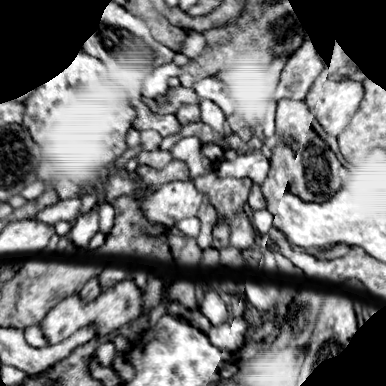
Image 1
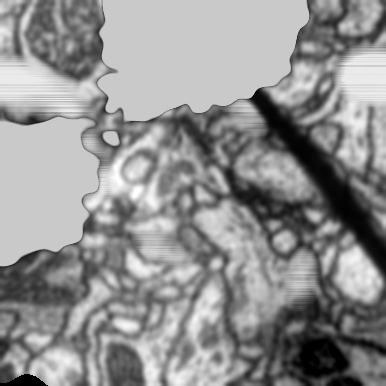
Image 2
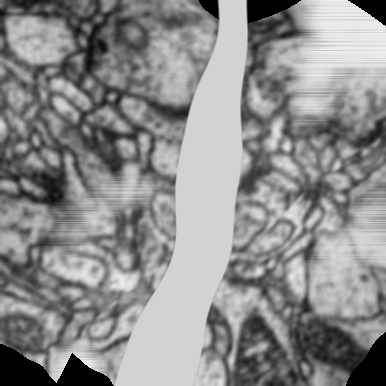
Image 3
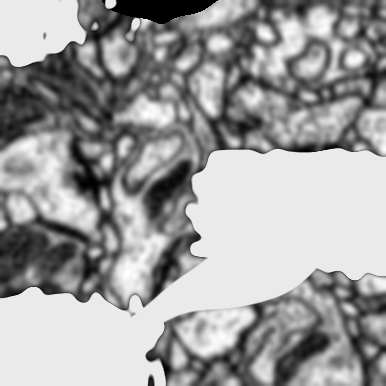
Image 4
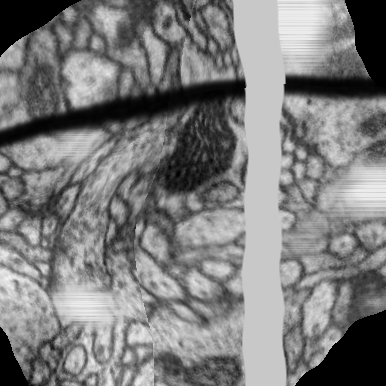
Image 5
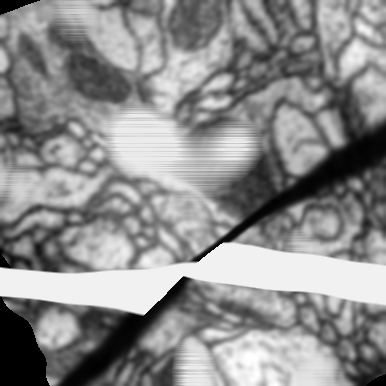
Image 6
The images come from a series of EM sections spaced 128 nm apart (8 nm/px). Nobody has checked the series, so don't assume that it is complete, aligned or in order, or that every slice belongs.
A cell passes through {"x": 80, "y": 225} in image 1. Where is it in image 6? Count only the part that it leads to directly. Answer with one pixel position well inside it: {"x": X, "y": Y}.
{"x": 102, "y": 246}

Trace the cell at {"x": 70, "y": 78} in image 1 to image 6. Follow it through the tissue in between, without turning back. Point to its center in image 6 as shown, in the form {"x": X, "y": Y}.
{"x": 57, "y": 328}

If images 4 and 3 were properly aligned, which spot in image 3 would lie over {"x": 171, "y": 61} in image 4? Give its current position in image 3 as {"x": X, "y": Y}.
{"x": 87, "y": 310}

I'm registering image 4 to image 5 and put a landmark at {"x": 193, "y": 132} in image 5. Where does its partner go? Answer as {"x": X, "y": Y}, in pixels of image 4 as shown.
{"x": 172, "y": 201}

